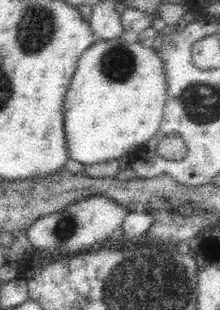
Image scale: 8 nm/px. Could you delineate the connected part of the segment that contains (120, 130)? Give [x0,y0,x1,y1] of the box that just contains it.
[64,34,168,164]

